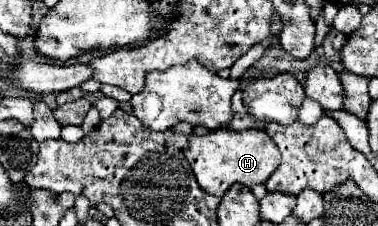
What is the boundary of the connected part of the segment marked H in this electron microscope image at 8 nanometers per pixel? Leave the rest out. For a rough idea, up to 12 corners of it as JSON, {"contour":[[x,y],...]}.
{"contour":[[260,128],[190,134],[202,190],[264,184],[280,150]]}

